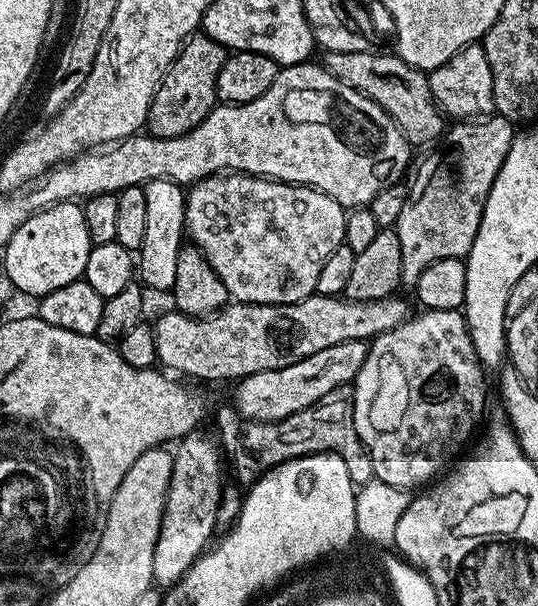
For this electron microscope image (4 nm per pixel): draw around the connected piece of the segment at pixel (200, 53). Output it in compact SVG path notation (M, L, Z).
M196 34L185 40L183 48L160 79L158 90L150 102L147 131L154 136L174 138L194 130L194 126L198 126L198 122L202 122L202 118L206 118L206 114L210 114L218 103L218 70L222 70L229 55L229 49L223 48L209 36Z

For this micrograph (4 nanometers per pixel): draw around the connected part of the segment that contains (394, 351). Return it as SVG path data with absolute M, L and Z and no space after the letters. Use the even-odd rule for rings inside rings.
M424 310L419 314L368 344L366 362L362 362L362 370L358 370L352 384L354 426L370 454L373 477L386 482L386 486L405 490L423 489L461 455L460 447L471 438L480 419L481 424L485 419L484 403L488 400L488 388L484 385L486 369L478 354L474 354L463 311Z

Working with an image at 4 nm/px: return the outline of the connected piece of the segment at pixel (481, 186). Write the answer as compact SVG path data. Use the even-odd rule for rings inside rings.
M499 114L485 116L483 118L468 118L463 122L456 124L445 131L442 139L431 149L432 153L425 158L420 164L420 169L416 172L416 181L410 184L408 188L408 197L406 198L406 206L402 206L402 214L398 214L398 222L395 226L395 232L398 234L398 243L402 246L402 274L400 275L401 285L414 286L418 282L418 278L422 274L422 270L426 270L426 266L430 266L430 262L438 262L442 258L464 258L467 257L470 246L474 246L474 238L478 234L478 226L482 222L482 214L486 206L486 198L490 194L490 190L494 186L494 178L498 178L498 170L502 170L502 162L506 162L506 154L510 154L510 146L514 139L513 121Z

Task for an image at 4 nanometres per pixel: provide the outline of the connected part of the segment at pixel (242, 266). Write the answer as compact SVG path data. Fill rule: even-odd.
M217 174L191 185L187 189L184 201L186 202L184 230L187 239L203 254L206 262L210 262L210 266L214 266L214 274L218 274L218 278L222 278L222 286L226 286L229 297L241 304L289 304L305 300L307 296L315 293L318 286L318 274L322 274L322 265L326 263L326 258L330 258L330 254L334 254L336 247L344 243L346 210L325 192L319 192L316 188L307 188L305 184L283 184L281 180L270 180L266 176Z

